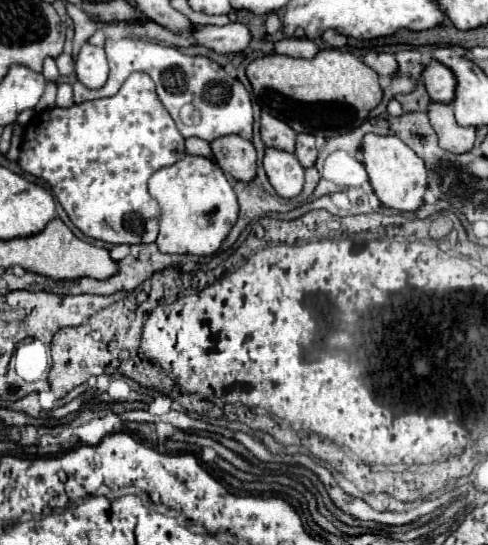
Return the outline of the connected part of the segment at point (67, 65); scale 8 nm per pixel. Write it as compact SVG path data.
M58 55L56 57L56 65L58 65L58 71L60 71L60 75L70 75L72 71L74 71L74 61L72 61L72 57L70 55Z

